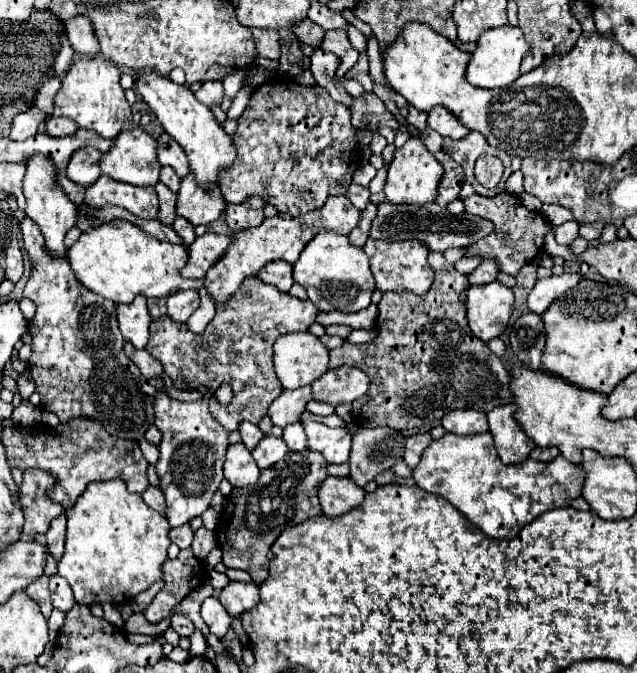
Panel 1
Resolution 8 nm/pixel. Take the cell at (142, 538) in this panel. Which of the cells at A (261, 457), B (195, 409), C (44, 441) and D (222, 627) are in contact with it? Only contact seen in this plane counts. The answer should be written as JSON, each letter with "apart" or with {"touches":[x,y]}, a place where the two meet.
{"A":"apart","B":{"touches":[167,521]},"C":{"touches":[102,480]},"D":"apart"}

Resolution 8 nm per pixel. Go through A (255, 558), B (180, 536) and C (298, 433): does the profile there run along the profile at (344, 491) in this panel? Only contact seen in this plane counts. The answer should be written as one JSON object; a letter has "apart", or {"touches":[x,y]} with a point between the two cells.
{"A":{"touches":[317,494]},"B":"apart","C":"apart"}

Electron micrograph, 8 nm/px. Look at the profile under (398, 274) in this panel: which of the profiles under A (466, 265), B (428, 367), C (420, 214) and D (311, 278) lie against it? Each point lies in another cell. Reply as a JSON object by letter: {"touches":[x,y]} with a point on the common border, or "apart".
{"A":"apart","B":{"touches":[412,292]},"C":{"touches":[401,241]},"D":{"touches":[370,266]}}

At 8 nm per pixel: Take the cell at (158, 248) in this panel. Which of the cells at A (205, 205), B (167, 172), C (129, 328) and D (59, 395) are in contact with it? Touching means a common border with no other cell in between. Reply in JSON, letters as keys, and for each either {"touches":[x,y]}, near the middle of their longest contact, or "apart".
{"A":"apart","B":"apart","C":{"touches":[133,299]},"D":{"touches":[83,285]}}

